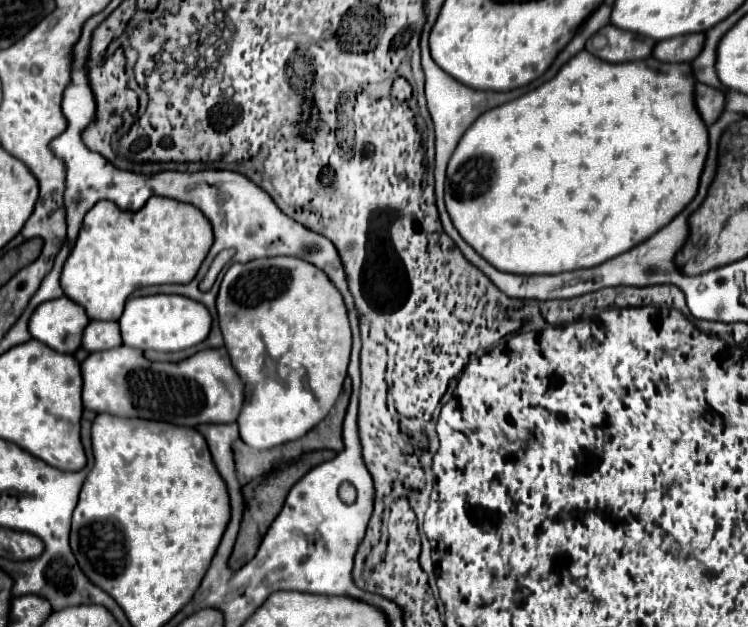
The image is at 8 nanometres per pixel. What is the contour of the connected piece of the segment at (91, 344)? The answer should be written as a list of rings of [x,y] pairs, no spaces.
[[[91,321],[83,333],[83,349],[89,353],[113,349],[121,345],[121,333],[117,321]]]

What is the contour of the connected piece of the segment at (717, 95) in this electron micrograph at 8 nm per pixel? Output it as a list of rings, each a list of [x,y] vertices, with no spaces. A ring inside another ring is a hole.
[[[697,83],[695,103],[697,103],[697,109],[699,109],[705,125],[713,125],[725,109],[725,91]]]

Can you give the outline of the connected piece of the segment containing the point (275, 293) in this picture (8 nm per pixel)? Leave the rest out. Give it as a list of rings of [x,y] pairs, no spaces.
[[[289,255],[265,257],[265,259],[257,259],[257,261],[249,261],[249,263],[233,263],[221,281],[221,289],[217,295],[217,313],[219,313],[219,323],[221,323],[225,347],[231,355],[231,361],[233,361],[239,377],[245,383],[245,403],[243,403],[241,415],[237,419],[241,439],[255,449],[271,449],[271,447],[277,447],[287,441],[295,441],[295,439],[303,437],[319,421],[323,421],[323,417],[331,411],[331,407],[335,405],[335,401],[343,389],[343,381],[347,377],[347,367],[349,367],[349,357],[351,357],[351,343],[353,343],[343,295],[327,279],[325,271],[321,271],[319,267],[313,267],[313,263],[305,263],[305,259],[297,259],[297,257],[289,257]]]

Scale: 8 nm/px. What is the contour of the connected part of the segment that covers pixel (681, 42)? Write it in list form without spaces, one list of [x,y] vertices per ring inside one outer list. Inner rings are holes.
[[[693,33],[693,35],[679,35],[677,39],[665,39],[655,45],[653,57],[659,61],[673,61],[673,63],[685,63],[693,61],[701,47],[705,45],[705,33]]]

